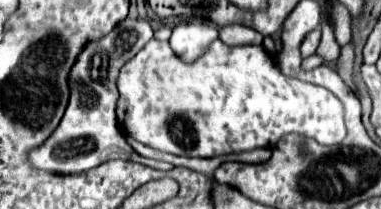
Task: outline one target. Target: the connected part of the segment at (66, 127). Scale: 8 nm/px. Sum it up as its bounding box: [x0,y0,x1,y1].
[29,17,155,173]

